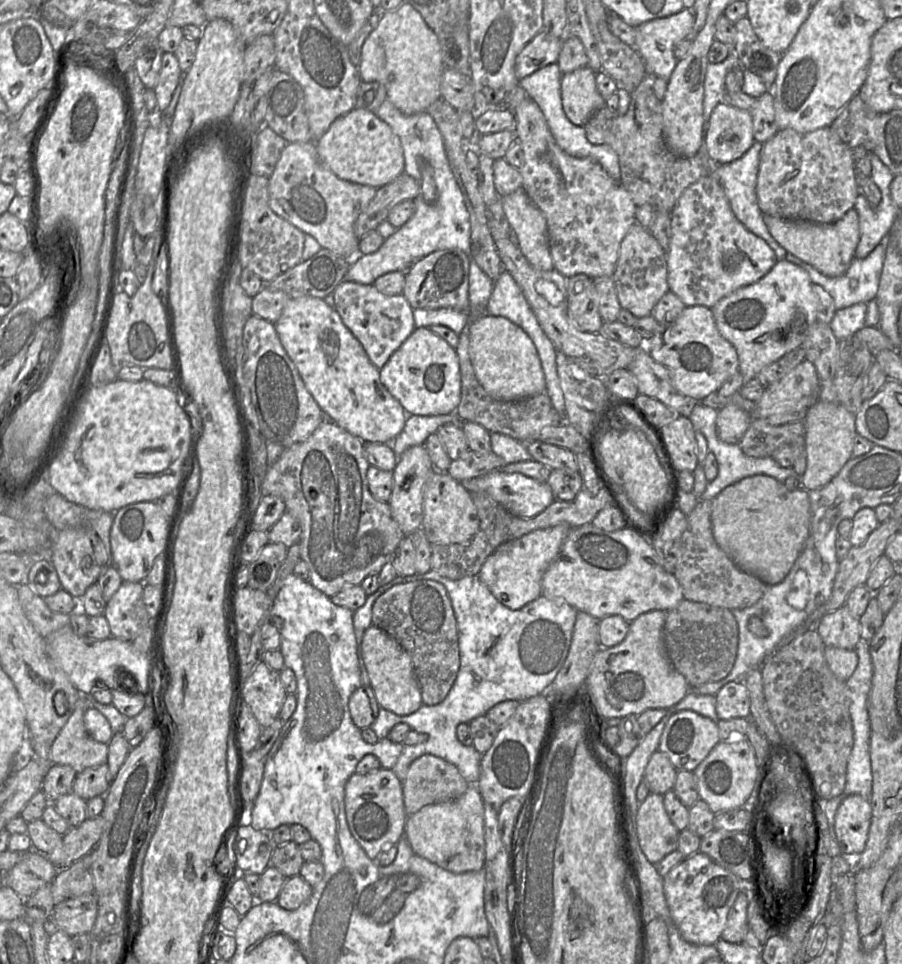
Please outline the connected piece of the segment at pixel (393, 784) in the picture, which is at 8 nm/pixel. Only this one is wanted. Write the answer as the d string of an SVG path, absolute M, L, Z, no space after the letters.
M379 768L366 774L353 774L345 785L345 814L349 829L373 861L385 847L396 845L404 835L407 814L403 802L402 782L392 769Z

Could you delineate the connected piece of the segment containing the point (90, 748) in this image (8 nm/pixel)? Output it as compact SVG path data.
M81 696L72 715L52 743L53 764L67 765L80 773L107 762L108 744L92 739L84 727L83 716L90 706L90 698Z

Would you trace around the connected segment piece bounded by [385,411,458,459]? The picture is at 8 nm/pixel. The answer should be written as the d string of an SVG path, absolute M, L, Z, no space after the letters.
M457 413L435 415L435 416L421 416L408 415L403 430L393 439L389 445L398 457L408 448L417 445L423 445L427 437L436 433L437 429L446 424L455 422Z

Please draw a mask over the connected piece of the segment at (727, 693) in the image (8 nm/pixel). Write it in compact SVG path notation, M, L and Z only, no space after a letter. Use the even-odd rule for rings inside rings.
M742 681L727 683L715 697L716 713L720 720L750 718L750 696Z

